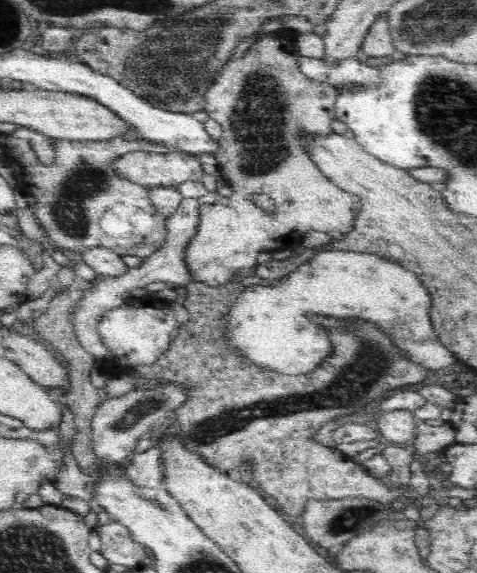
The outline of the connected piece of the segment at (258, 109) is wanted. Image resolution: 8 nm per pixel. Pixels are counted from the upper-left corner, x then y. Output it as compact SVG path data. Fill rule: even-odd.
M268 32L262 39L238 59L231 59L226 65L222 66L222 69L217 73L216 77L211 83L211 87L205 94L205 112L214 121L217 121L222 126L222 135L218 141L219 148L213 154L218 160L220 166L220 178L224 179L231 187L233 194L231 196L224 196L215 204L202 204L200 208L199 224L197 227L197 234L190 240L189 246L185 251L185 264L189 269L191 275L191 281L196 283L205 283L210 287L218 287L224 285L229 281L234 281L238 277L238 271L240 269L250 269L257 265L256 257L258 252L265 251L266 245L270 241L278 241L291 236L294 233L306 233L307 231L340 231L340 233L347 234L354 229L354 221L356 217L360 215L361 211L361 199L359 196L352 195L346 190L338 187L335 183L332 183L317 167L316 164L310 159L309 153L305 151L305 141L311 140L314 136L326 135L332 133L332 122L337 119L335 103L337 97L337 89L329 83L322 81L314 81L309 77L306 77L299 68L298 58L301 55L294 50L291 44L282 43L280 38L275 37L272 32ZM250 195L267 195L274 200L276 204L275 212L268 214L268 212L259 211L257 205L253 208L250 201Z

